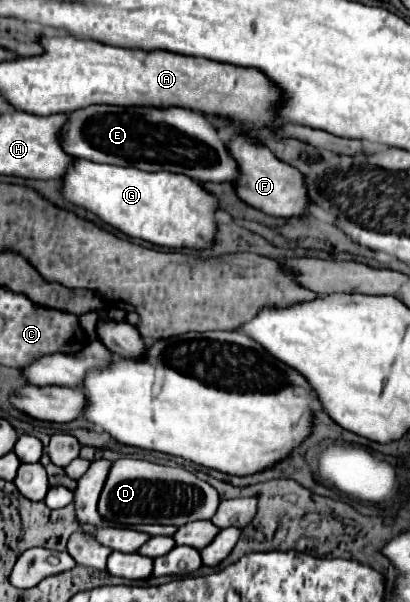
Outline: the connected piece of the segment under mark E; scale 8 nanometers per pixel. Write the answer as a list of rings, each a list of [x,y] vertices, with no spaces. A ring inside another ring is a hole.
[[[89,105],[85,109],[69,111],[65,121],[61,147],[71,157],[89,159],[109,165],[131,165],[143,171],[171,171],[183,173],[195,181],[233,181],[237,177],[237,163],[229,157],[225,143],[219,139],[215,127],[197,111],[183,107],[115,107]]]

